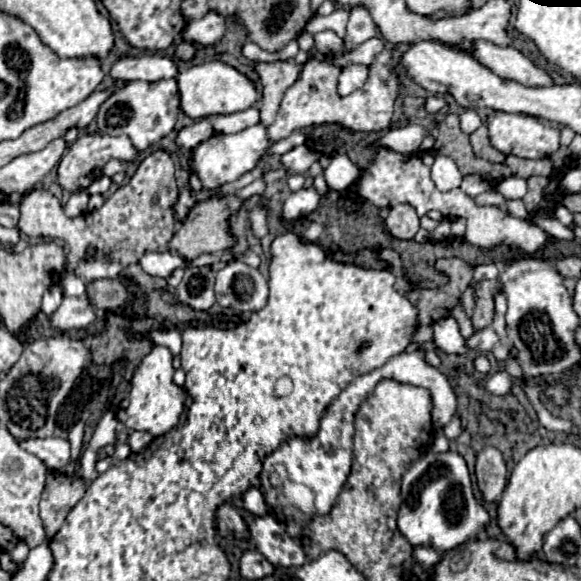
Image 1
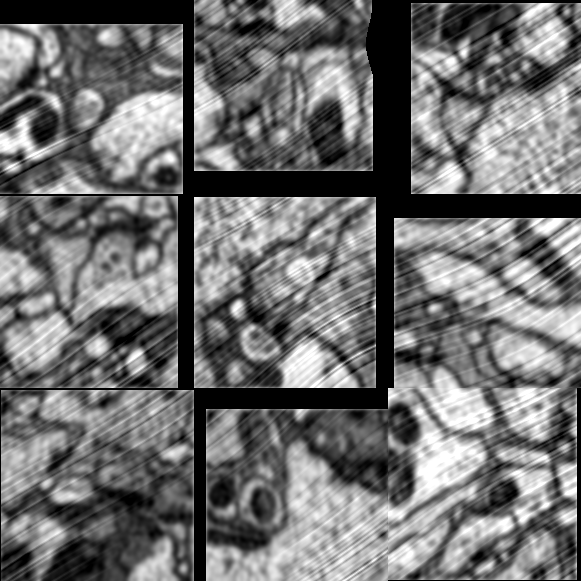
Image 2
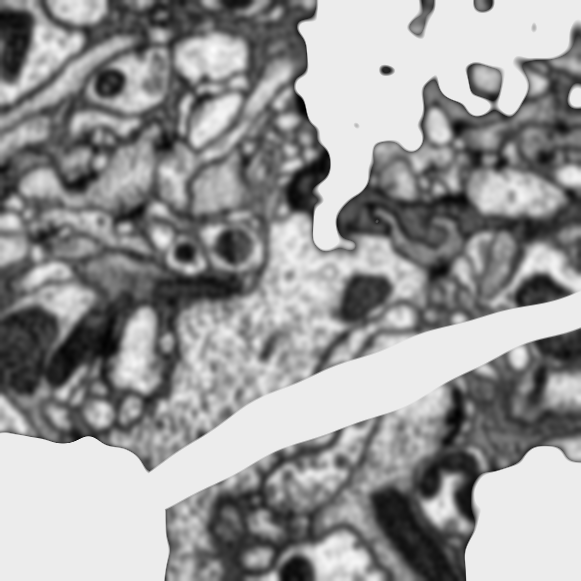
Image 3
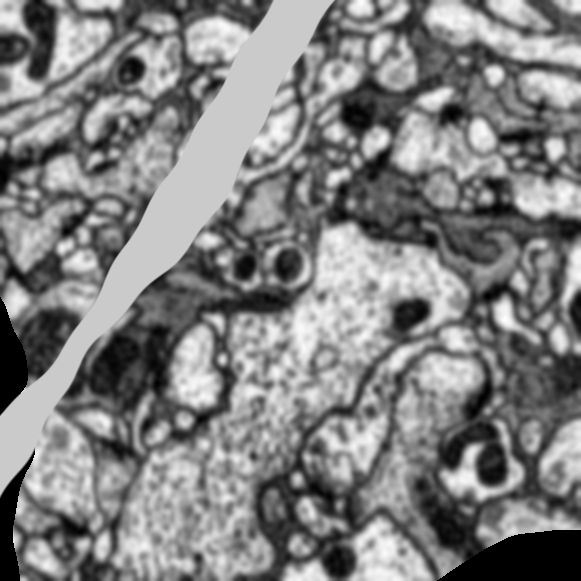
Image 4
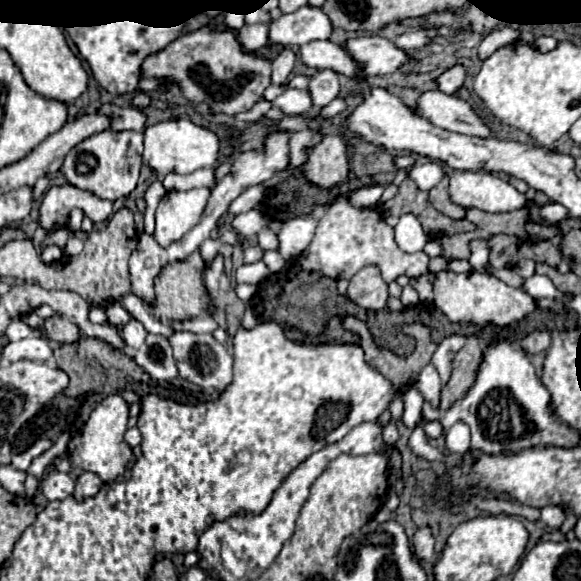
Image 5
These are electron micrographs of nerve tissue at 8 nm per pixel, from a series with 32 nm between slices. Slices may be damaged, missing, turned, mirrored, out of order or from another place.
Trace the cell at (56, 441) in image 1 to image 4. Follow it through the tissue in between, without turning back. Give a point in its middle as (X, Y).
(101, 423)

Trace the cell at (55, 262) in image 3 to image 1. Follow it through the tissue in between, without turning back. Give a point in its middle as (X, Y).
(74, 314)

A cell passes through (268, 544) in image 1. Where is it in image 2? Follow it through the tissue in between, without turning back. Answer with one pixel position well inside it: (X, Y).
(257, 344)

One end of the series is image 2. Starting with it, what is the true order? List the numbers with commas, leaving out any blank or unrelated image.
2, 1, 4, 5, 3

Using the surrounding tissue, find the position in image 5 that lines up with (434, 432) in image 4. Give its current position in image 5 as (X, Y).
(333, 535)

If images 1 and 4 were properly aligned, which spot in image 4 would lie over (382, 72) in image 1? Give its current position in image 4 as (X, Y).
(411, 30)

